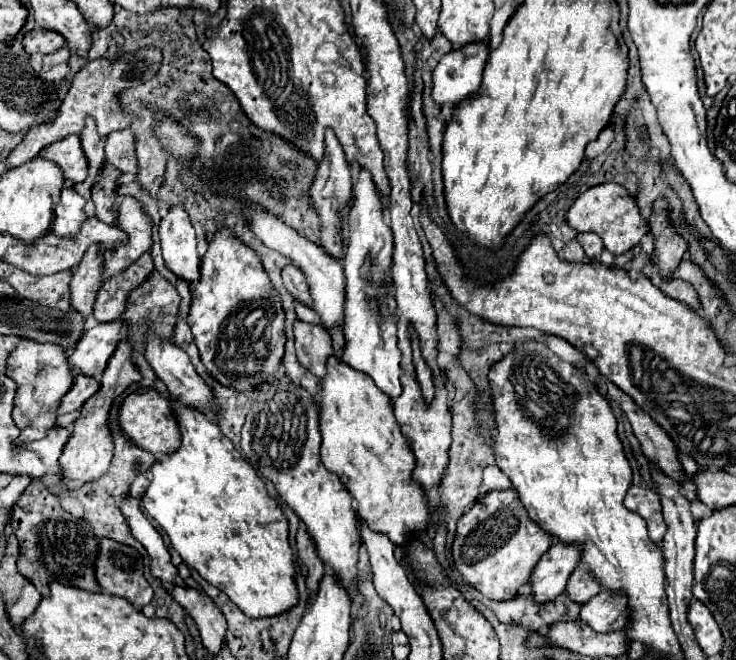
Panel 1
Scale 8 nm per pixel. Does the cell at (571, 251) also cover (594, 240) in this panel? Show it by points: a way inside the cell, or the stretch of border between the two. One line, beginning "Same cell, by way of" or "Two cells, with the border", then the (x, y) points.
Two cells, with the border (576, 239), (577, 242), (579, 242), (579, 244), (581, 244), (581, 246), (583, 247), (585, 254), (588, 256), (588, 259)

